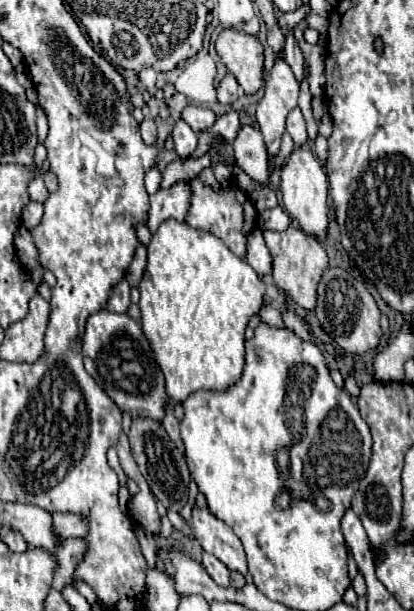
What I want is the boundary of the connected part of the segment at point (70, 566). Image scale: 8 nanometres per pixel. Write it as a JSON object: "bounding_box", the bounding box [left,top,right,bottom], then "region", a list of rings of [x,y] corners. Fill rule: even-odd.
{"bounding_box":[51,538,85,590],"region":[[[75,538],[61,542],[61,546],[57,546],[57,550],[51,552],[53,558],[57,558],[57,570],[53,576],[53,588],[55,590],[71,586],[73,570],[81,562],[83,552],[85,552],[85,540],[75,540]]]}

